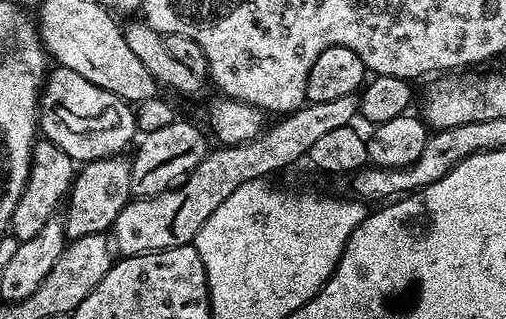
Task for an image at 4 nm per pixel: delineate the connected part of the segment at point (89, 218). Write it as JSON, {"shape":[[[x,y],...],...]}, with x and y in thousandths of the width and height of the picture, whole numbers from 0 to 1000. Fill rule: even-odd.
{"shape":[[[247,486],[200,492],[194,505],[170,505],[150,533],[144,577],[126,646],[128,740],[136,749],[208,730],[217,721],[235,661],[259,627],[259,505]]]}

